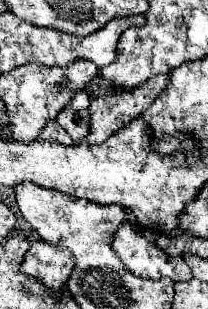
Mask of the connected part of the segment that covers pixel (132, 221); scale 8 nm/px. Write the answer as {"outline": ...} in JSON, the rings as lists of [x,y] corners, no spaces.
{"outline":[[[130,209],[126,221],[114,233],[112,251],[118,253],[122,263],[138,277],[144,279],[162,279],[170,277],[172,281],[190,281],[192,271],[186,265],[184,257],[172,257],[166,251],[148,243],[138,235],[138,223]]]}

